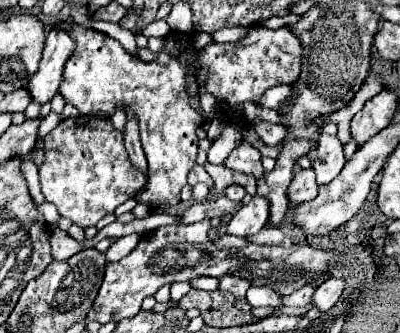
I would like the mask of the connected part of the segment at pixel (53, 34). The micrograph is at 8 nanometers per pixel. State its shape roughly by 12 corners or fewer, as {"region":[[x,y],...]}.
{"region":[[59,28],[47,34],[39,70],[25,86],[43,106],[61,84],[75,42]]}

